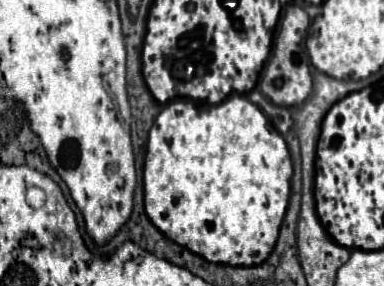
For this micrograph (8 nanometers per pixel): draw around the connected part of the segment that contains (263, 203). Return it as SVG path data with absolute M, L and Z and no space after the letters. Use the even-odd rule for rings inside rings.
M232 96L226 102L222 102L220 106L214 108L196 108L194 102L188 102L187 99L177 99L168 104L156 118L150 136L148 136L148 148L146 148L146 162L144 162L144 208L148 218L152 220L152 224L164 232L170 240L178 242L180 246L186 246L188 250L192 250L194 254L206 258L208 262L218 262L218 264L228 264L228 266L258 266L260 262L264 262L278 238L280 232L280 224L284 220L286 208L288 208L288 200L290 200L290 178L292 178L292 158L290 158L290 150L288 144L284 142L284 138L280 136L280 132L274 130L272 122L268 120L268 116L256 106L252 104L248 98L244 96ZM220 116L220 124L214 124L214 120Z

